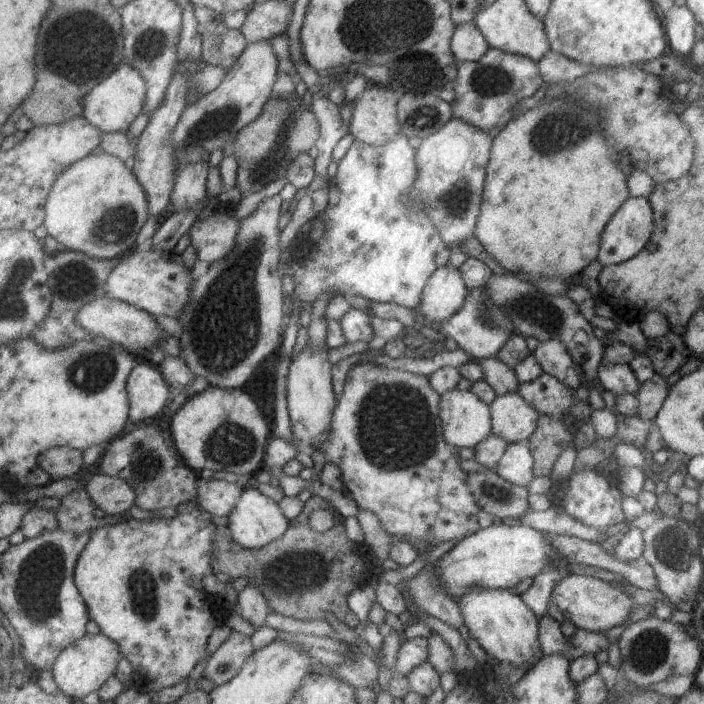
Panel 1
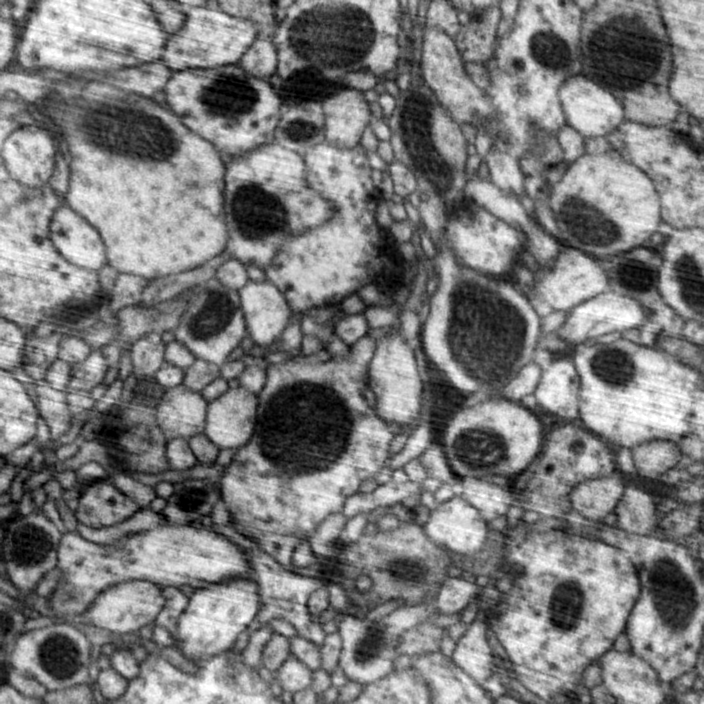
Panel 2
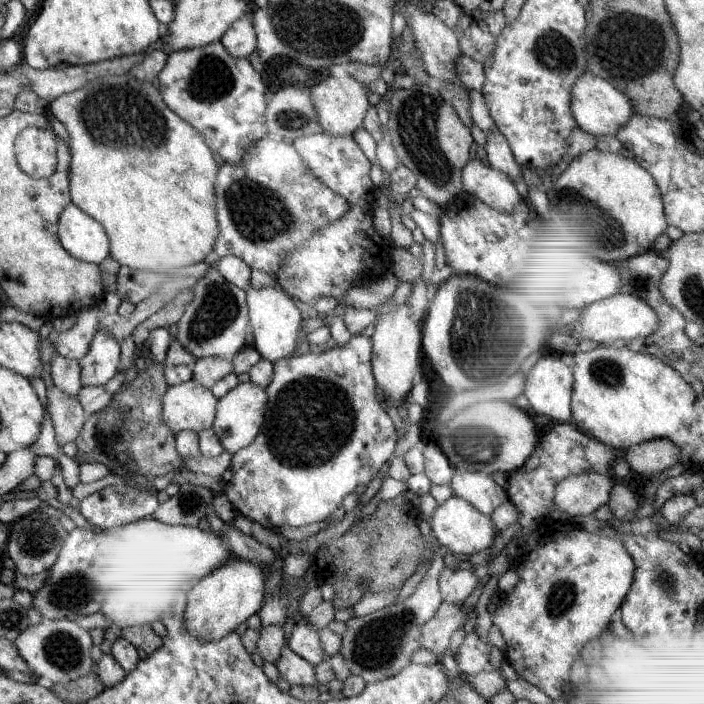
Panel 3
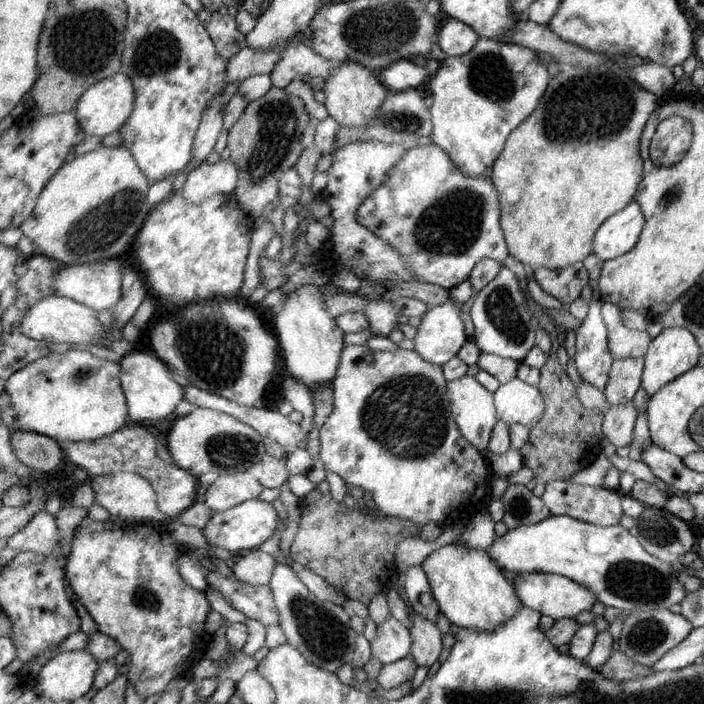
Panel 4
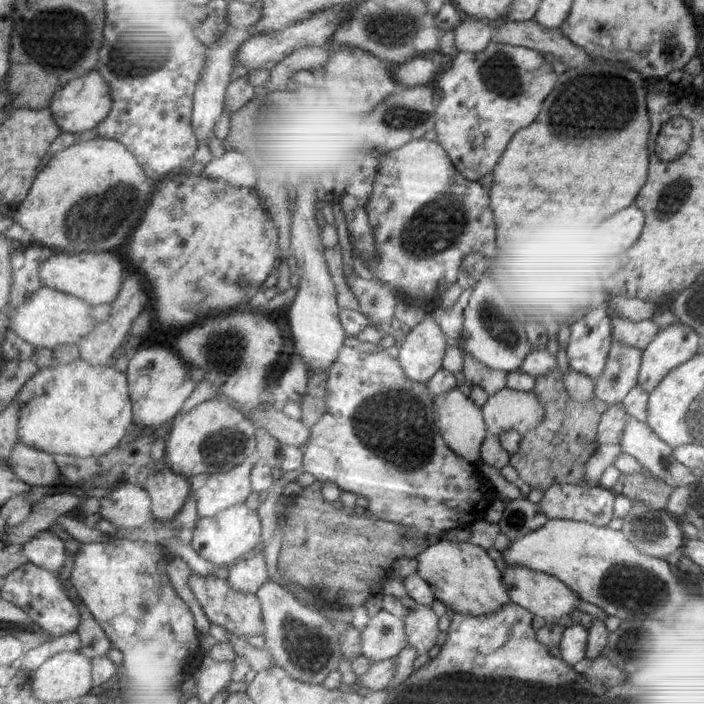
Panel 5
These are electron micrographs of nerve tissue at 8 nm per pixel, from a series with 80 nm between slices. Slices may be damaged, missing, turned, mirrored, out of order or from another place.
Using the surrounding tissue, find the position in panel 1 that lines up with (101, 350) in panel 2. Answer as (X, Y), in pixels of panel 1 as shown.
(598, 347)

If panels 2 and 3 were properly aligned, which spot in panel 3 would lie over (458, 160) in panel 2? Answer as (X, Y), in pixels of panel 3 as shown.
(461, 158)

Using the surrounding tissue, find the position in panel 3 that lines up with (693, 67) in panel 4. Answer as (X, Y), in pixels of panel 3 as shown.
(17, 75)

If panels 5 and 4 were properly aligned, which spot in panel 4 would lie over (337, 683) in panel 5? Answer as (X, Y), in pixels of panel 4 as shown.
(344, 676)

